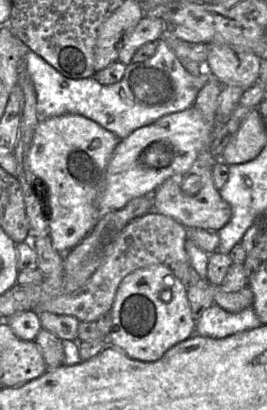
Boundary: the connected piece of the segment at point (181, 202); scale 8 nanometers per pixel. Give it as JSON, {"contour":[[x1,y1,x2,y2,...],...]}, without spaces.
{"contour":[[208,168,202,175,203,187,196,195,186,195,180,189,180,177,171,177,163,182,154,193,154,211,158,214,173,218,178,223,189,228,201,228,219,231,231,219,230,205,222,199,216,189,212,176,212,169]]}

